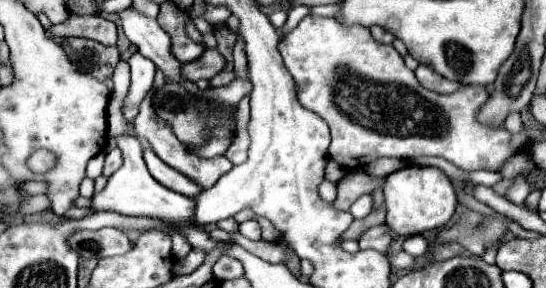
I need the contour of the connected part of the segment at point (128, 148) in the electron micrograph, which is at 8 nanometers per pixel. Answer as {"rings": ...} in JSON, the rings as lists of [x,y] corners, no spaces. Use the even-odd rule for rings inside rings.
{"rings":[[[115,137],[115,141],[117,141],[117,147],[123,151],[123,167],[117,169],[109,177],[103,191],[99,191],[99,193],[95,193],[91,197],[91,209],[95,209],[95,211],[117,211],[121,215],[133,215],[133,217],[157,217],[157,219],[163,219],[163,221],[175,225],[175,229],[181,235],[185,235],[193,247],[199,247],[199,249],[203,249],[207,253],[213,247],[221,245],[221,243],[209,239],[209,233],[205,233],[201,229],[195,229],[197,225],[191,223],[191,217],[193,217],[193,211],[195,211],[193,199],[163,187],[161,183],[157,183],[151,177],[151,173],[147,171],[145,161],[143,161],[141,143],[135,137]]]}

